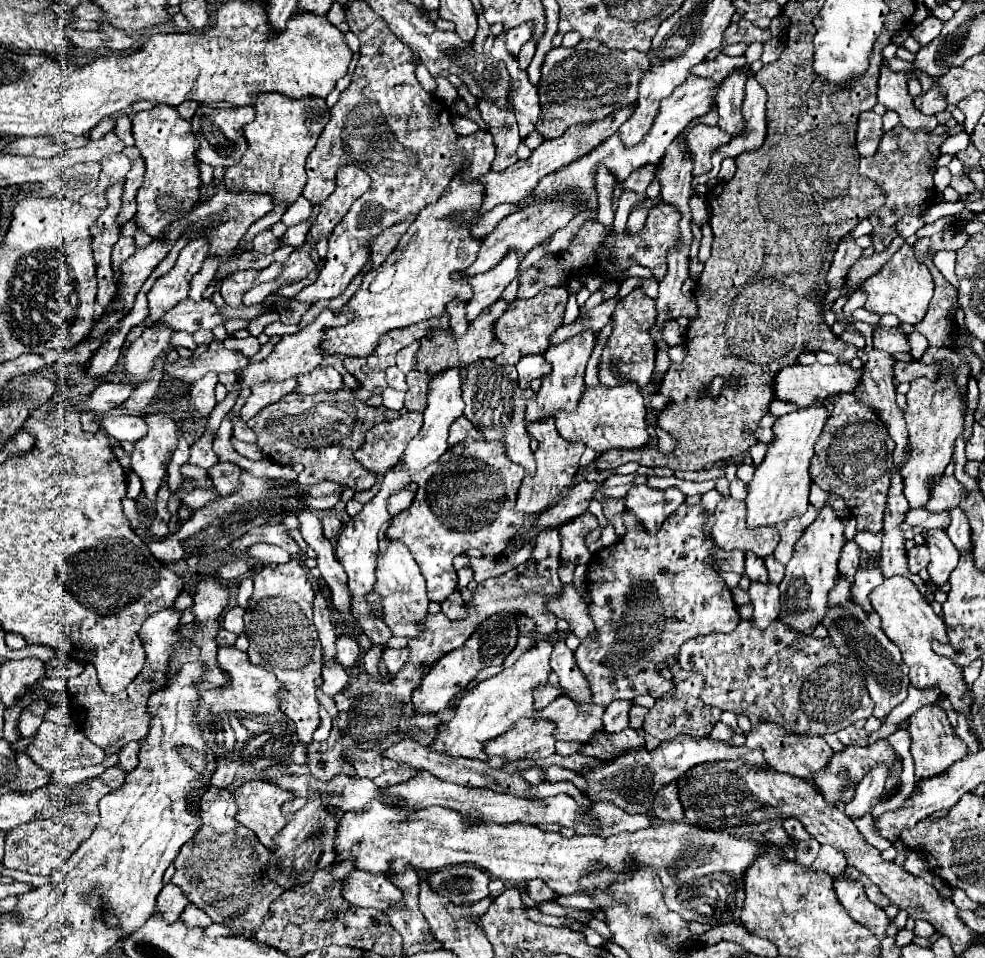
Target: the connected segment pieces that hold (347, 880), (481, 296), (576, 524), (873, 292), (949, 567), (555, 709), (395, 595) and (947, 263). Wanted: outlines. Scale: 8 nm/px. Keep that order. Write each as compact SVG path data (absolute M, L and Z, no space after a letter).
M353 870L343 878L343 898L353 906L381 910L385 902L393 902L399 896L401 894L397 894L397 888L387 882L383 874Z
M511 248L501 258L501 262L497 262L491 270L471 278L471 286L475 292L473 298L467 302L467 314L471 320L477 314L481 314L483 308L491 306L501 296L501 292L513 282L517 274L517 266L519 266L519 252Z
M583 512L581 516L559 526L559 534L563 542L561 560L569 560L573 564L587 564L591 558L591 552L585 548L585 536L597 526L599 526L599 520L591 512Z
M903 244L889 262L881 266L879 272L875 272L871 278L867 278L861 286L861 292L867 294L865 308L877 314L895 314L901 322L917 324L925 316L927 304L933 296L933 278L923 262L917 262L913 258L913 246Z
M933 528L925 530L925 546L929 548L931 560L927 564L927 572L931 580L941 586L947 582L949 574L957 568L959 562L959 550L949 540L945 528Z
M561 696L555 698L549 706L541 708L537 716L555 724L555 732L553 732L555 740L587 742L589 738L593 738L597 730L603 730L603 722L601 722L603 710L605 708L597 704L585 704L577 708L573 700Z
M387 540L387 548L377 552L377 568L375 568L375 586L373 592L379 594L379 608L385 624L391 628L393 636L417 636L419 630L413 626L427 614L427 590L425 590L425 578L409 554L407 546L397 540Z
M942 250L934 255L933 262L945 279L958 290L959 282L955 274L956 257L955 251Z

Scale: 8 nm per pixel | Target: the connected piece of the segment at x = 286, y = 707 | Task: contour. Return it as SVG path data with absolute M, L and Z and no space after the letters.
M265 522L261 526L251 529L243 535L243 538L232 541L231 547L245 550L253 544L271 544L271 546L279 546L285 550L285 555L290 555L290 560L284 564L263 564L262 568L253 576L254 591L249 600L249 606L245 610L243 622L245 622L245 636L249 640L249 648L247 648L247 656L251 658L253 664L265 668L265 670L273 670L273 674L277 676L277 682L281 684L279 688L279 700L281 700L281 712L285 712L297 728L297 736L301 742L305 742L307 746L313 740L313 732L319 726L319 702L315 698L315 678L321 674L321 666L323 666L323 648L313 624L313 588L311 582L307 580L307 570L300 559L300 548L290 536L287 536L287 530L283 528L281 522Z

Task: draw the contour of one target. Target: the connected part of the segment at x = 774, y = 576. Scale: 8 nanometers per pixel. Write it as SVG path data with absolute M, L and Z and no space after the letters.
M773 554L765 556L765 566L767 566L767 572L769 572L769 580L771 582L781 582L783 578L783 572L785 572L785 566L781 562L777 562L777 558Z

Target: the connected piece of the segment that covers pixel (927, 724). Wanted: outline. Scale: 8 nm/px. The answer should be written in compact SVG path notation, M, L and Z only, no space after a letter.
M927 704L919 708L915 714L909 716L909 734L911 734L911 756L915 760L915 776L917 778L931 778L935 774L945 772L953 762L963 758L965 752L965 742L955 738L953 728L947 720L947 712L937 704Z

